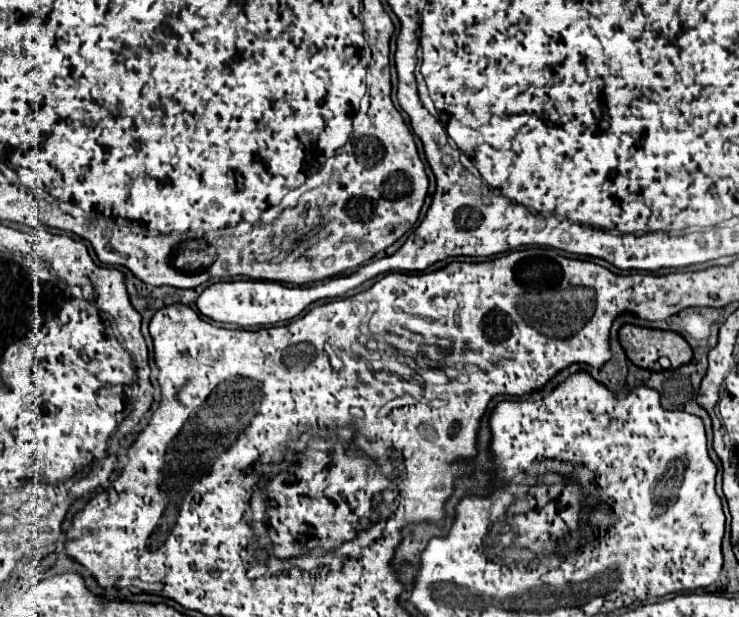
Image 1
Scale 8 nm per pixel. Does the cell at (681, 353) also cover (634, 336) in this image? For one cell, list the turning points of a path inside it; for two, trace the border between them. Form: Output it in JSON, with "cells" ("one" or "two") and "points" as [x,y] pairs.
{"cells":"one","points":[[660,341]]}

